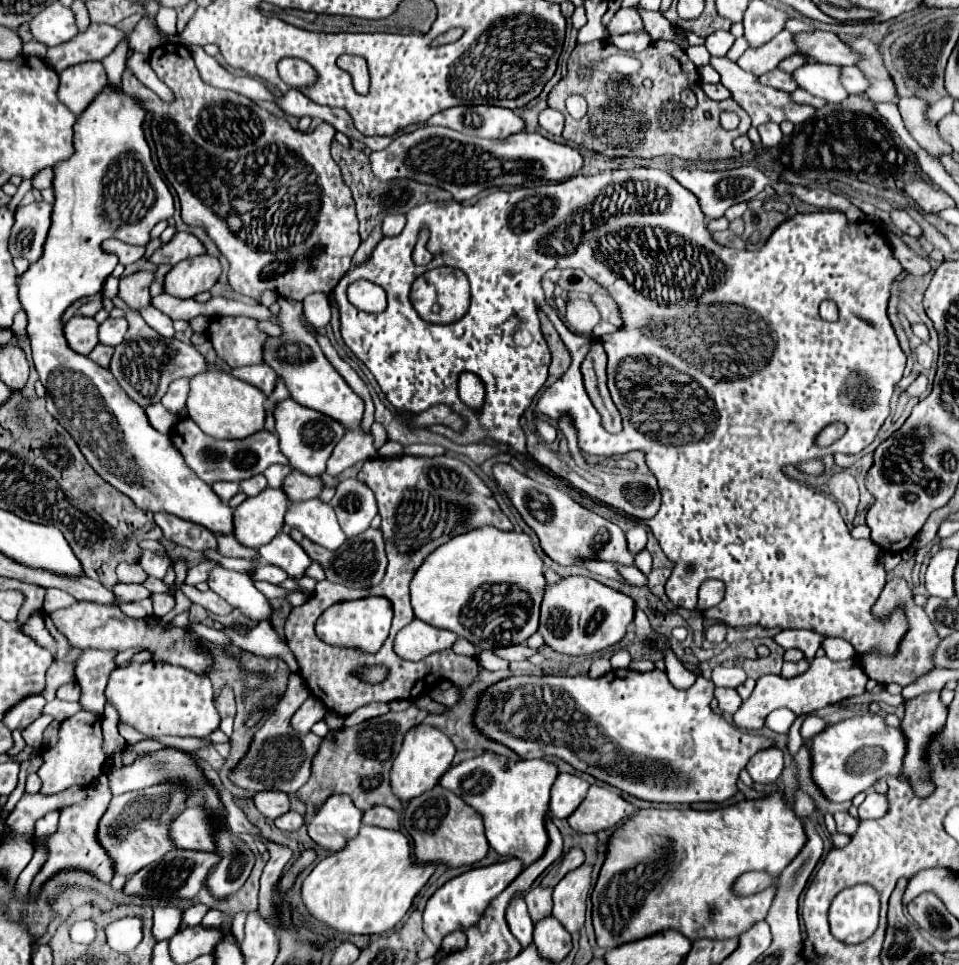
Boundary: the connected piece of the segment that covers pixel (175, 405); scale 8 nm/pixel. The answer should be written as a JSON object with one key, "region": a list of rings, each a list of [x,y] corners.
{"region":[[[183,377],[183,379],[175,379],[171,381],[167,393],[163,395],[161,403],[171,411],[171,413],[181,413],[183,407],[185,407],[185,401],[187,401],[187,393],[189,393],[189,379]]]}

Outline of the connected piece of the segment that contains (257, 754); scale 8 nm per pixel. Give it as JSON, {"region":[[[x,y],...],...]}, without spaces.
{"region":[[[291,673],[287,691],[283,699],[277,703],[273,715],[253,735],[253,741],[245,757],[229,771],[229,779],[233,785],[245,791],[291,791],[293,793],[307,783],[311,775],[311,763],[313,763],[315,751],[319,751],[321,737],[313,733],[295,735],[295,729],[291,727],[291,715],[303,705],[307,697],[309,697],[307,685],[303,685],[303,679],[299,677],[299,673]]]}

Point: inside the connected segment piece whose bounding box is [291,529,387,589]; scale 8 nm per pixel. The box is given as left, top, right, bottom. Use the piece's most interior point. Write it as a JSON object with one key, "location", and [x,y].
{"location":[361,562]}

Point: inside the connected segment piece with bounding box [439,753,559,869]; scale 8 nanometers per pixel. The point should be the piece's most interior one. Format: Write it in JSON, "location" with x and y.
{"location":[513,796]}

